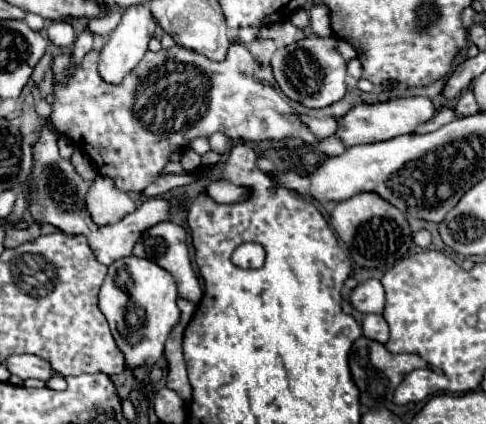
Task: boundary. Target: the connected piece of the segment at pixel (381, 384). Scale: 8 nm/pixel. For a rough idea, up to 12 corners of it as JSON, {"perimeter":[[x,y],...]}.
{"perimeter":[[361,336],[349,356],[361,404],[387,406],[401,380],[431,368]]}

